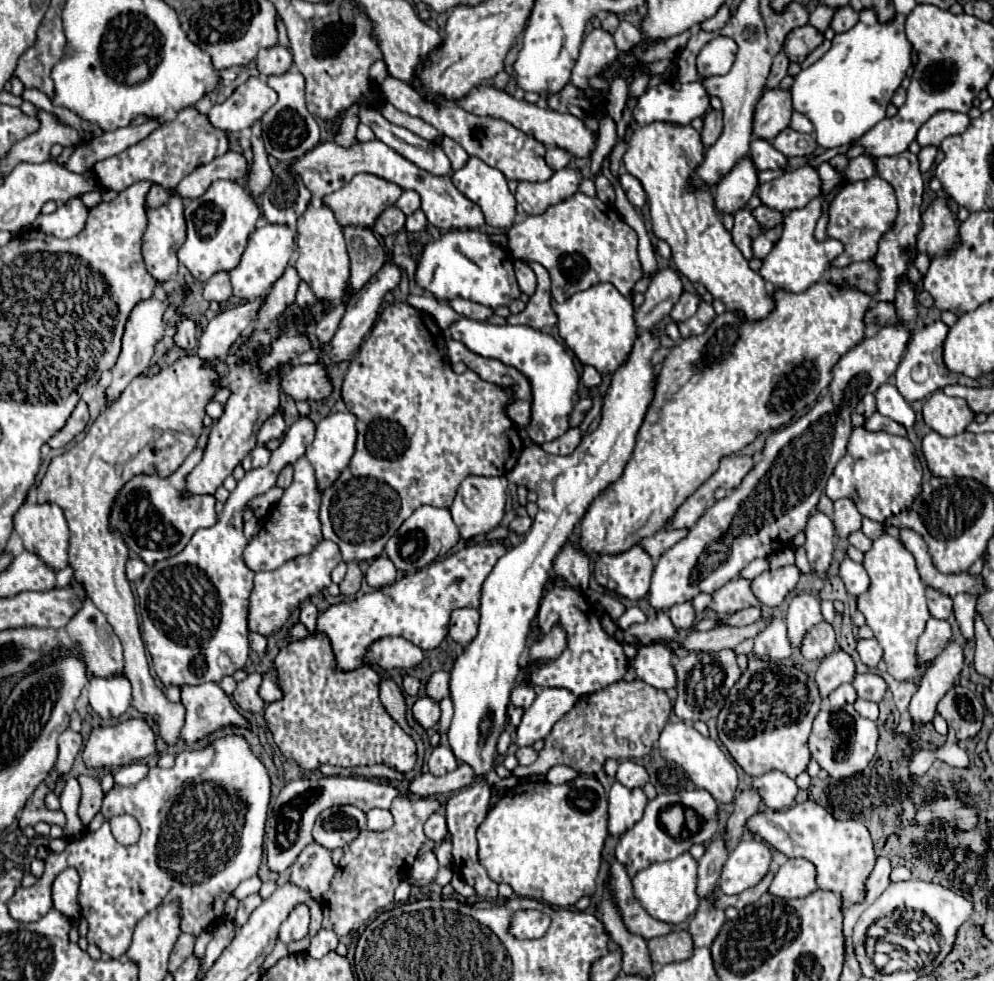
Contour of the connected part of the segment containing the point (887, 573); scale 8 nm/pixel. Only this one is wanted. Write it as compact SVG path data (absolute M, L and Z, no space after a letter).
M884 534L880 538L874 540L872 548L864 554L864 568L870 574L870 590L862 596L858 596L858 610L866 616L866 624L872 628L874 638L878 640L878 644L884 650L882 660L888 666L888 674L894 676L900 682L914 682L918 684L922 680L922 674L926 674L926 666L930 664L918 664L918 656L916 656L916 642L920 638L920 634L924 632L926 620L930 618L928 606L926 606L926 584L922 582L918 570L916 570L916 562L914 556L892 536Z

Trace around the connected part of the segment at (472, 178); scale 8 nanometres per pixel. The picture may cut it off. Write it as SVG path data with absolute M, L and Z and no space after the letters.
M470 156L468 162L462 166L462 170L454 170L450 178L462 194L466 194L472 202L476 202L482 208L488 226L502 230L502 228L510 228L514 224L516 200L514 200L514 194L508 190L506 176L500 170L494 170L492 166L486 166L486 162L482 162L480 158Z

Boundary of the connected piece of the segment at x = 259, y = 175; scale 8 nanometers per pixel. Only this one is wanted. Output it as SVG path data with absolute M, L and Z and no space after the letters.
M256 122L252 126L252 138L250 140L252 140L254 162L252 162L250 172L248 172L248 190L252 192L252 196L260 196L272 180L272 170L270 170L270 164L268 164L268 158L266 158L264 142L262 142L260 122Z

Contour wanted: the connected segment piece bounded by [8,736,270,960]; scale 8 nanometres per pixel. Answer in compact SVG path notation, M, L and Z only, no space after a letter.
M224 736L212 746L202 750L186 750L176 756L176 764L168 770L158 766L150 768L148 776L132 786L114 786L102 804L106 820L120 814L130 814L140 822L140 840L132 846L122 846L110 836L110 824L104 822L96 832L86 832L78 840L70 840L66 850L56 854L48 852L44 860L44 874L30 888L18 888L12 896L8 910L12 918L20 922L36 922L48 914L52 906L52 882L66 870L76 868L80 874L78 904L88 922L88 944L96 944L110 958L122 958L132 942L136 922L142 920L156 906L166 902L180 904L180 930L198 938L202 930L214 928L224 918L224 904L236 890L236 886L254 876L262 862L264 826L270 804L270 776L264 764L252 754L248 742L242 736Z

